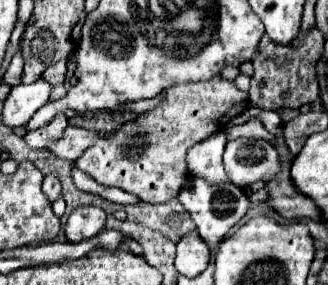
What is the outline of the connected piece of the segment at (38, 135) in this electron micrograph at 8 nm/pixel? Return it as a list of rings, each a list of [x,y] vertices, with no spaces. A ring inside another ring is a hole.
[[[61,114],[61,116],[55,116],[49,126],[39,128],[39,130],[33,130],[33,132],[25,134],[23,138],[25,138],[25,142],[27,142],[31,148],[41,148],[41,150],[45,150],[45,148],[51,144],[51,140],[55,140],[55,138],[61,136],[61,132],[65,130],[65,126],[67,126],[67,116]]]

